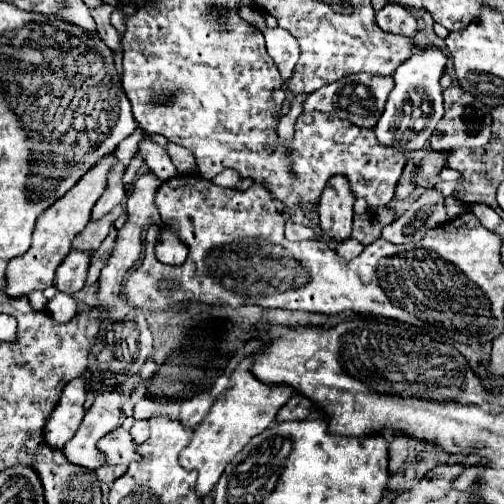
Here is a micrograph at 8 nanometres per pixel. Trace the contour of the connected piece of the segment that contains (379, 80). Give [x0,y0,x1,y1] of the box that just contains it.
[302,74,394,128]

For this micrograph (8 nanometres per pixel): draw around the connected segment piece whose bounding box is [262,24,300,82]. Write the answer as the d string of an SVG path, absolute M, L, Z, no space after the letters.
M262 24L262 34L266 38L268 54L276 62L284 82L288 82L292 68L298 62L298 52L300 52L296 38L290 32L284 32L284 28L268 28L266 24Z

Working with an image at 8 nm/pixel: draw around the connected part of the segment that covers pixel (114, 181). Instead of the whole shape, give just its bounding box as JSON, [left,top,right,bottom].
[90,162,124,220]

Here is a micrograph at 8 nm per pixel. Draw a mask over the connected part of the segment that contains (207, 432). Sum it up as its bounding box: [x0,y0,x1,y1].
[180,354,294,496]

